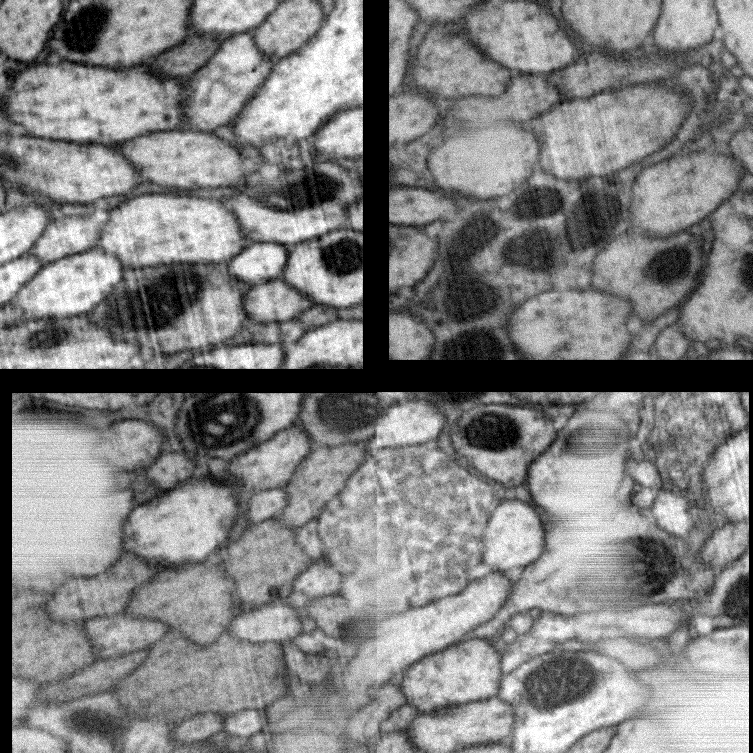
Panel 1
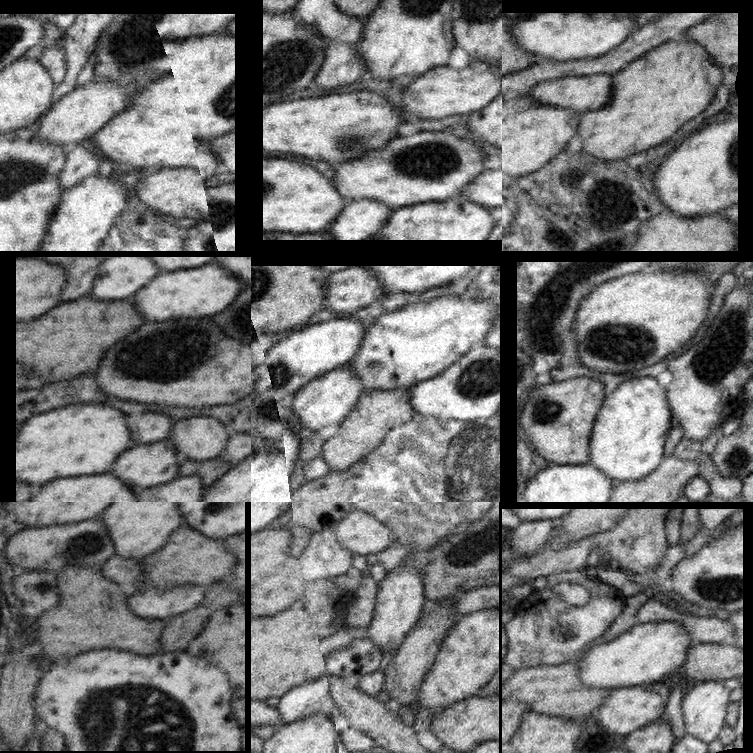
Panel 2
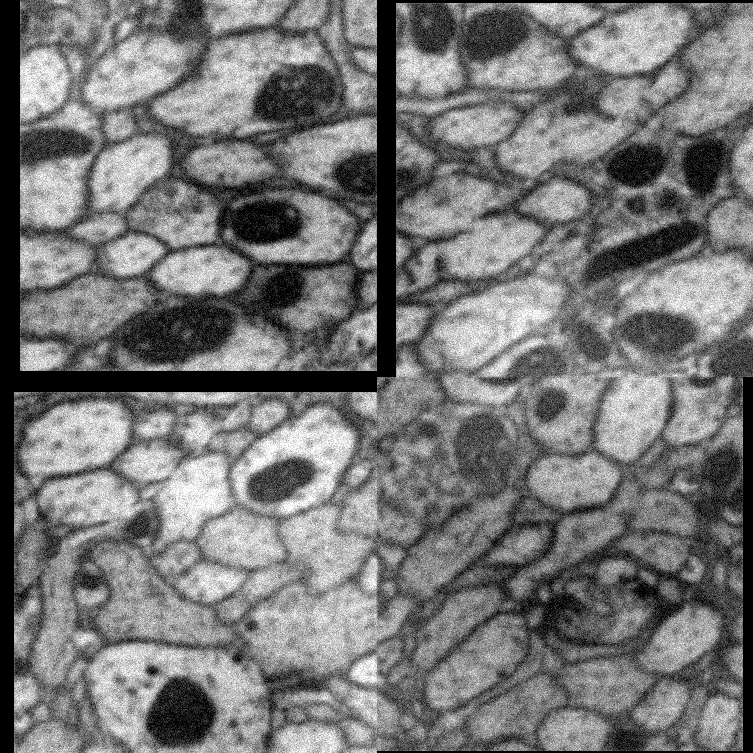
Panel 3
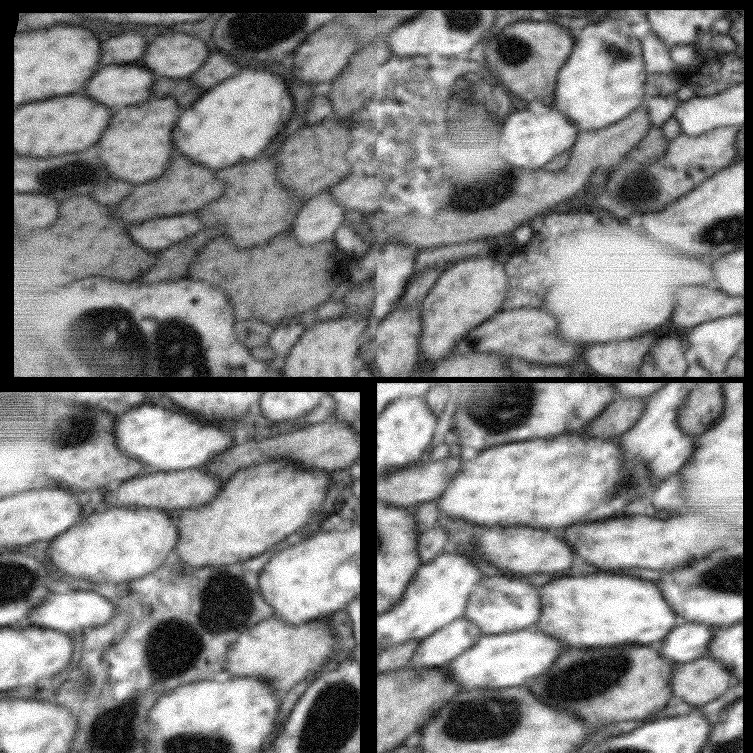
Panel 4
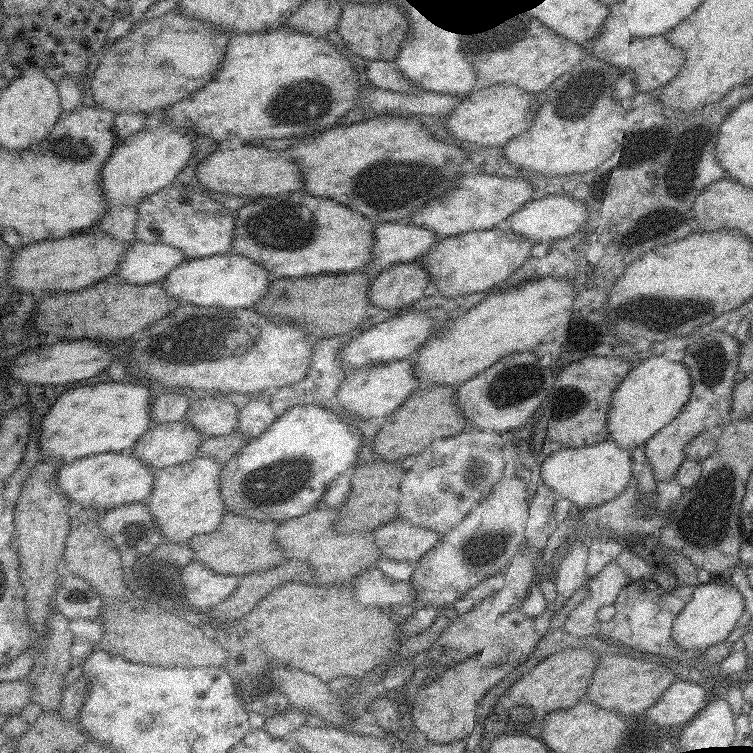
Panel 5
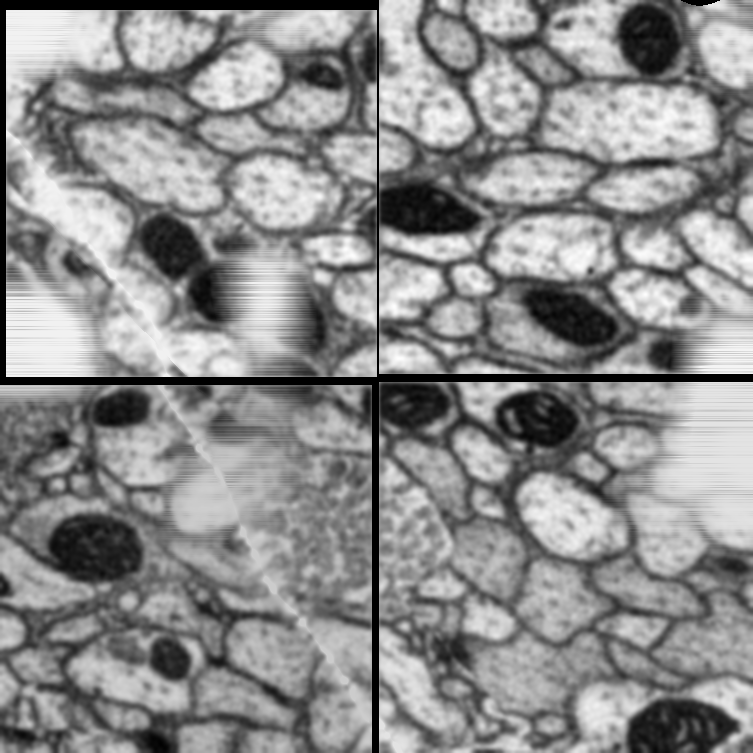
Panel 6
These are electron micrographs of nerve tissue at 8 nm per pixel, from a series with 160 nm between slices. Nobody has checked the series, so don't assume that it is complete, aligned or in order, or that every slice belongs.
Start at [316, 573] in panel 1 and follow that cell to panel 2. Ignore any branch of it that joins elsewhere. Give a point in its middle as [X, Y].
[362, 533]

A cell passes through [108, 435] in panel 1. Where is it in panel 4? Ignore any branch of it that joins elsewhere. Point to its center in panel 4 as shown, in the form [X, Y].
[170, 56]

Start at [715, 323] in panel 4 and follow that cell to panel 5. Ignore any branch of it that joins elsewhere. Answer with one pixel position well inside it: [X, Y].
[706, 740]

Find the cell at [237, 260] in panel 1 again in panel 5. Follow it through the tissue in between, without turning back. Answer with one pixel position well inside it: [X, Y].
[399, 242]

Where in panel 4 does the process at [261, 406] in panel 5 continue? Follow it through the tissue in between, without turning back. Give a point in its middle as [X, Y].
[218, 69]

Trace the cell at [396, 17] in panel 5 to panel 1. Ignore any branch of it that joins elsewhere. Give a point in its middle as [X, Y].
[300, 18]

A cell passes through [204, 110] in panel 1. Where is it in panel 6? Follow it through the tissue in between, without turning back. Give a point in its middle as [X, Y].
[505, 102]

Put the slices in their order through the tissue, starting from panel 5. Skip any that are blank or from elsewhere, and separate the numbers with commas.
5, 3, 2, 4, 6, 1

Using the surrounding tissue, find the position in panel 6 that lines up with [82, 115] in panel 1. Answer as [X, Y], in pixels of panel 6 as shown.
[672, 138]

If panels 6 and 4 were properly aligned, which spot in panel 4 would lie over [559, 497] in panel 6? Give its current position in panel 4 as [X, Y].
[222, 110]

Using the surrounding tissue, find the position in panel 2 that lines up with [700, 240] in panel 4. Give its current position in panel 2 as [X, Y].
[695, 597]

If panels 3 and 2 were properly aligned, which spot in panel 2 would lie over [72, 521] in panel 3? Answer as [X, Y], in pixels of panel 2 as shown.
[69, 510]

